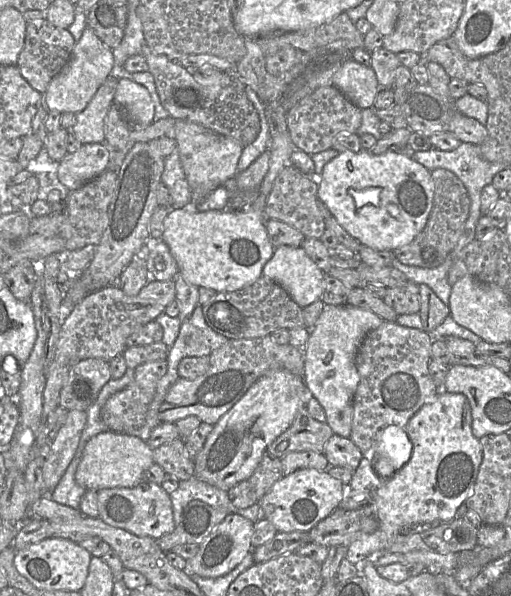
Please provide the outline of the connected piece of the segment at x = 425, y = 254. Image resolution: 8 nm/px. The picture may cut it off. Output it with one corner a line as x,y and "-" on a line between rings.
437,168
431,171
434,182
433,205
423,230
415,239
396,249
396,259
410,266
436,268
441,265
456,245
469,216
470,198
462,181
451,171

